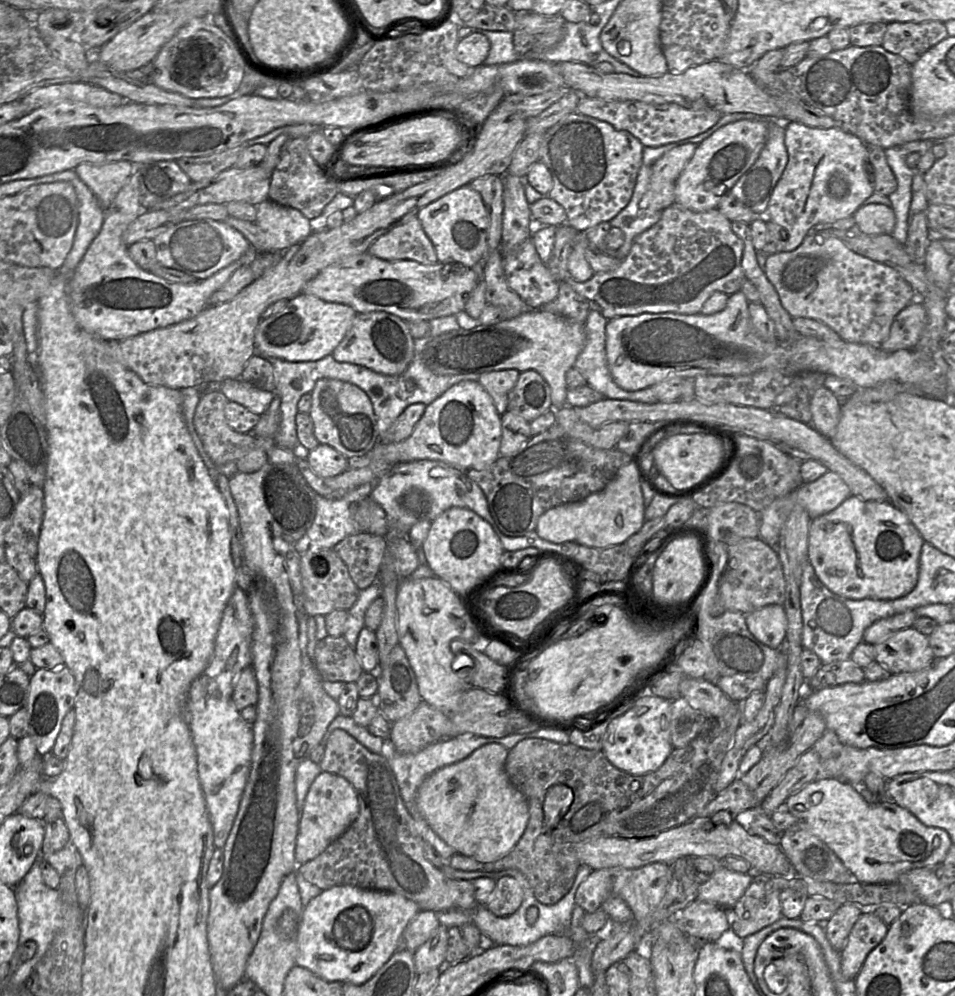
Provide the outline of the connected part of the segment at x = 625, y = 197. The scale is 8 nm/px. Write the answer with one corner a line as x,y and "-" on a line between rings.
572,112
562,118
558,123
549,128
543,136
541,146
539,149
539,161
544,163
548,170
551,173
553,180
553,187
548,193
548,197
558,202
566,211
567,221
566,223
570,225
577,231
585,232
589,228
592,228
604,221
610,221
613,219
622,209
624,209
629,201
631,200
633,190
635,187
635,183
637,180
638,172
642,165
642,157
643,157
643,144
631,133
626,130
618,130
614,128
608,122
598,120
596,118
586,116
583,114
579,114
578,112

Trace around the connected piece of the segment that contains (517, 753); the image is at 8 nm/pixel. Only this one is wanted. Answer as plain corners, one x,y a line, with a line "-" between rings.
732,702
724,715
717,718
708,718
704,724
704,728
702,729
702,731
693,740
691,740
683,748
673,748
665,762
656,771
644,775
632,775
617,769
607,760
606,756
602,751
587,750
575,746
571,743
559,744
541,738
530,738
522,740
518,742
511,750
508,751
508,755
504,765
505,772
510,782
523,794
528,803
529,820
522,837
520,838
516,846
508,854
494,862
482,863
471,857
455,853
449,861
449,865
453,869
466,872
495,872
506,869
518,870
521,873
523,873
527,878
528,882
530,883
533,889
535,898
544,905
553,905
559,900
561,900
569,892
575,881
577,871
581,866
581,862
576,854
577,844
601,837
650,838
652,836
658,835
663,831
682,825
691,820
693,817
695,817
695,815
699,811
701,811
716,795
715,783
718,779
722,761
725,757
725,754
727,753
727,751
733,743
736,730
741,724
741,722
741,703

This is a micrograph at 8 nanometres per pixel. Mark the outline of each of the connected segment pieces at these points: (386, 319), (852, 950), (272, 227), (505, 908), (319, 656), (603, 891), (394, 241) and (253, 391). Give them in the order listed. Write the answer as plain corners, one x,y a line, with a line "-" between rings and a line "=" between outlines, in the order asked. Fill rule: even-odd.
387,312
357,313
352,325
338,346
331,353
335,361
351,363
383,375
403,373
414,356
414,339
407,323
=
874,913
861,914
854,923
842,948
841,972
846,979
855,979
867,955
884,939
889,925
=
269,199
255,206
255,224
264,233
264,252
284,252
311,234
310,220
300,211
=
510,876
502,877
496,882
486,908
498,917
515,913
523,901
523,890
518,881
=
327,635
317,641
313,663
322,681
327,682
356,683
364,673
355,650
343,636
=
655,862
634,869
611,867
594,870
580,884
575,894
575,902
585,913
592,913
599,910
608,898
618,896
627,903
634,918
641,920
658,906
666,893
670,878
671,865
663,862
=
413,215
379,236
367,253
386,261
413,260
420,264
438,262
435,248
=
229,379
218,384
217,390
229,401
236,402
257,415
262,415
270,405
274,393
260,390
241,379

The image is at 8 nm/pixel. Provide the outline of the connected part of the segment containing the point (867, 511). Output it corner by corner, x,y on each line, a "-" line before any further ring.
851,495
831,512
811,520
808,537
808,561
820,581
833,593
860,600
896,599
907,595
917,583
919,557
924,539
908,516
889,500
876,502

